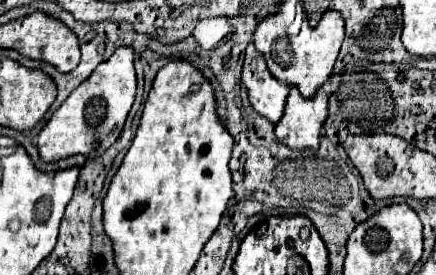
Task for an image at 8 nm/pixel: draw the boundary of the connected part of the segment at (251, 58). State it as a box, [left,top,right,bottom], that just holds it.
[242,42,288,122]

